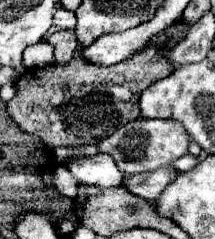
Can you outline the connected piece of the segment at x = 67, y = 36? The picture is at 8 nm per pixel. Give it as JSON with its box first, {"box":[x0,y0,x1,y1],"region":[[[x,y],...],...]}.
{"box":[46,30,82,64],"region":[[[74,30],[54,32],[54,34],[48,36],[46,40],[48,40],[50,44],[54,44],[54,48],[56,48],[56,62],[60,62],[60,64],[72,60],[74,54],[76,54],[78,50],[82,50],[82,44],[78,42]]]}

